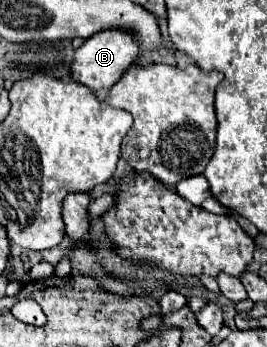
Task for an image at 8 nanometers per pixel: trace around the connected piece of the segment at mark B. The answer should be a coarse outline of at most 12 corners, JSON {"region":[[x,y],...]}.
{"region":[[105,29],[73,55],[73,79],[109,89],[139,57],[127,29]]}

